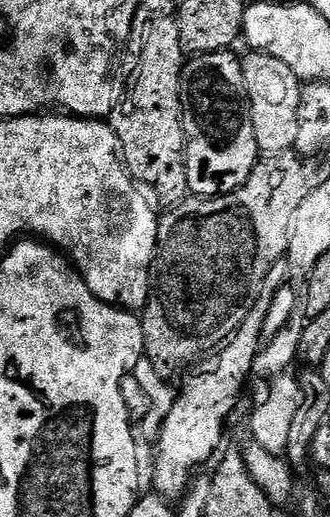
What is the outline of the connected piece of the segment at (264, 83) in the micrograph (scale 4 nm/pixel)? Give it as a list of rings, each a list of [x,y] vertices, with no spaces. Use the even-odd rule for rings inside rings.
[[[250,51],[247,54],[242,57],[242,70],[250,96],[250,114],[259,154],[289,153],[296,143],[303,82],[299,81],[292,67],[280,63],[280,59],[267,53]]]

